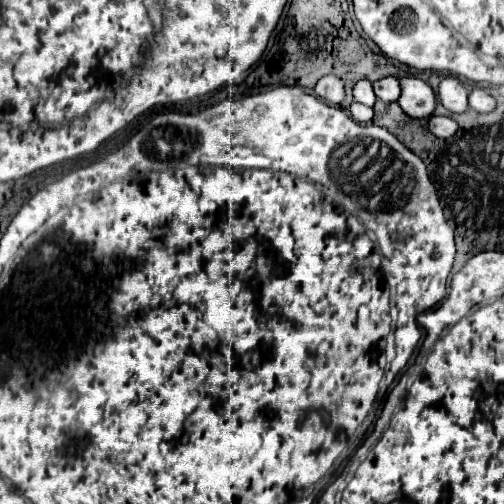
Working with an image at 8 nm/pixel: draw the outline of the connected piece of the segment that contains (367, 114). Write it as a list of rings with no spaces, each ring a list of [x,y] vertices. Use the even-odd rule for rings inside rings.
[[[354,102],[350,106],[350,112],[352,112],[352,118],[358,120],[358,122],[370,122],[372,116],[374,116],[374,110],[364,106],[364,104],[360,104],[360,102]]]

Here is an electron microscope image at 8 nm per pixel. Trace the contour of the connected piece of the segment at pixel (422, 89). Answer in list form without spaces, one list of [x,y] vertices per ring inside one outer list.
[[[400,78],[400,86],[402,86],[402,96],[398,104],[408,116],[428,118],[434,114],[436,94],[430,88],[430,84],[426,84],[420,78]]]

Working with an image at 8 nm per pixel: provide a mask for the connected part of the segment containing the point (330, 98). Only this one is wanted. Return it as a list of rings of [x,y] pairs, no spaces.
[[[324,76],[318,80],[316,88],[314,88],[316,96],[320,96],[322,100],[338,106],[342,104],[346,92],[344,92],[344,82],[338,78],[338,76]]]

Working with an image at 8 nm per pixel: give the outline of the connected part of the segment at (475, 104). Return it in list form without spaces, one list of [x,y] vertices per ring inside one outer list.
[[[474,88],[470,92],[470,108],[476,112],[492,112],[496,108],[496,100],[484,88]]]

